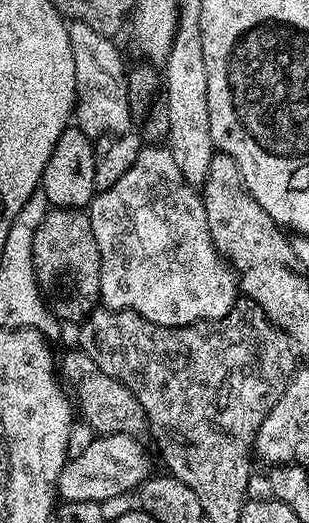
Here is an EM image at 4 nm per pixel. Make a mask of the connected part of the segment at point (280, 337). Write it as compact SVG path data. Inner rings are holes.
M239 299L234 302L234 306L231 307L230 314L227 317L221 317L218 321L199 321L196 325L181 325L180 327L157 325L140 315L130 313L127 309L99 307L89 313L78 325L77 348L86 353L88 359L92 359L92 363L96 363L96 367L100 371L104 371L104 375L124 383L124 387L128 387L128 391L132 391L132 395L136 395L136 399L146 416L149 432L151 434L154 432L154 441L158 444L159 451L162 452L162 461L170 468L167 469L169 476L180 479L180 483L188 483L188 487L192 487L192 491L196 491L196 499L201 497L210 497L212 499L212 487L202 487L200 469L196 469L196 467L200 467L200 457L204 457L204 459L212 457L212 443L216 443L216 427L218 425L220 427L246 427L246 423L252 421L246 411L272 411L272 407L278 402L280 395L284 395L292 376L290 345L292 349L292 339L282 329L271 323L270 318L262 310L262 306L249 299ZM184 459L186 459L186 465L194 467L192 471L184 469Z

